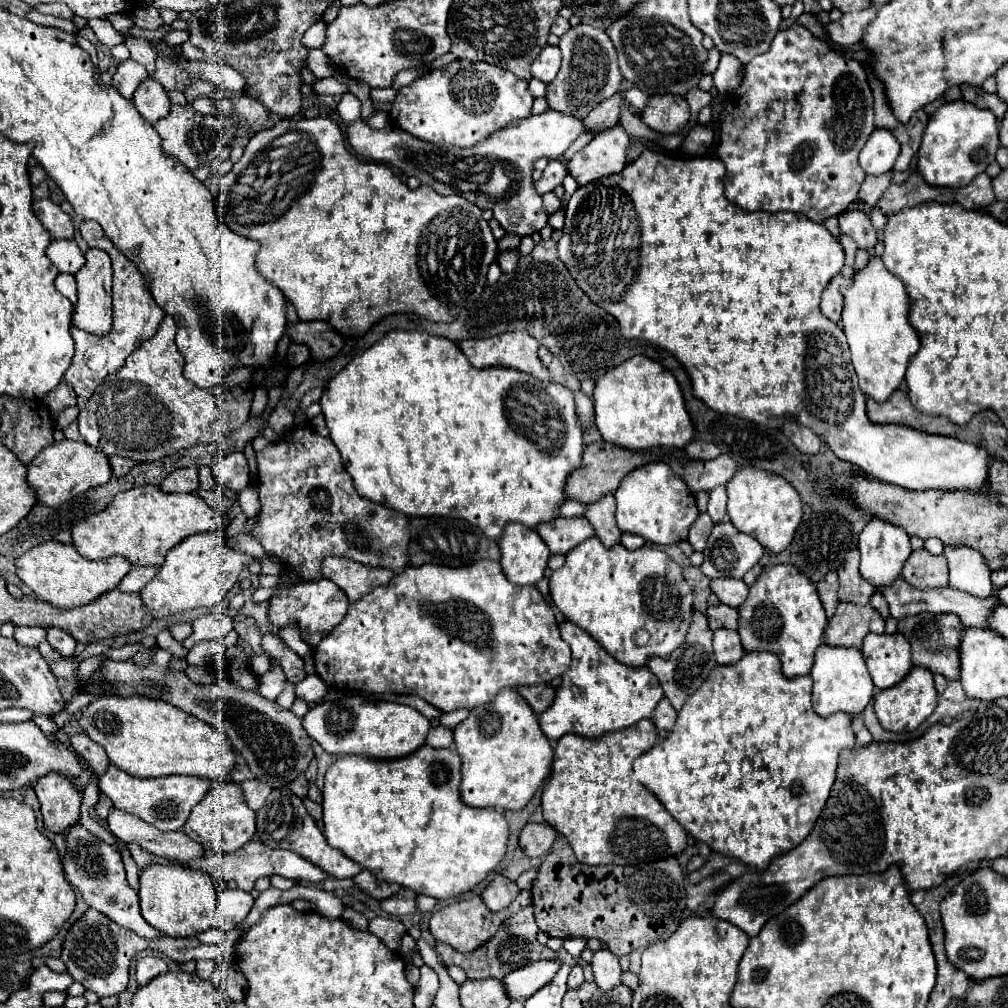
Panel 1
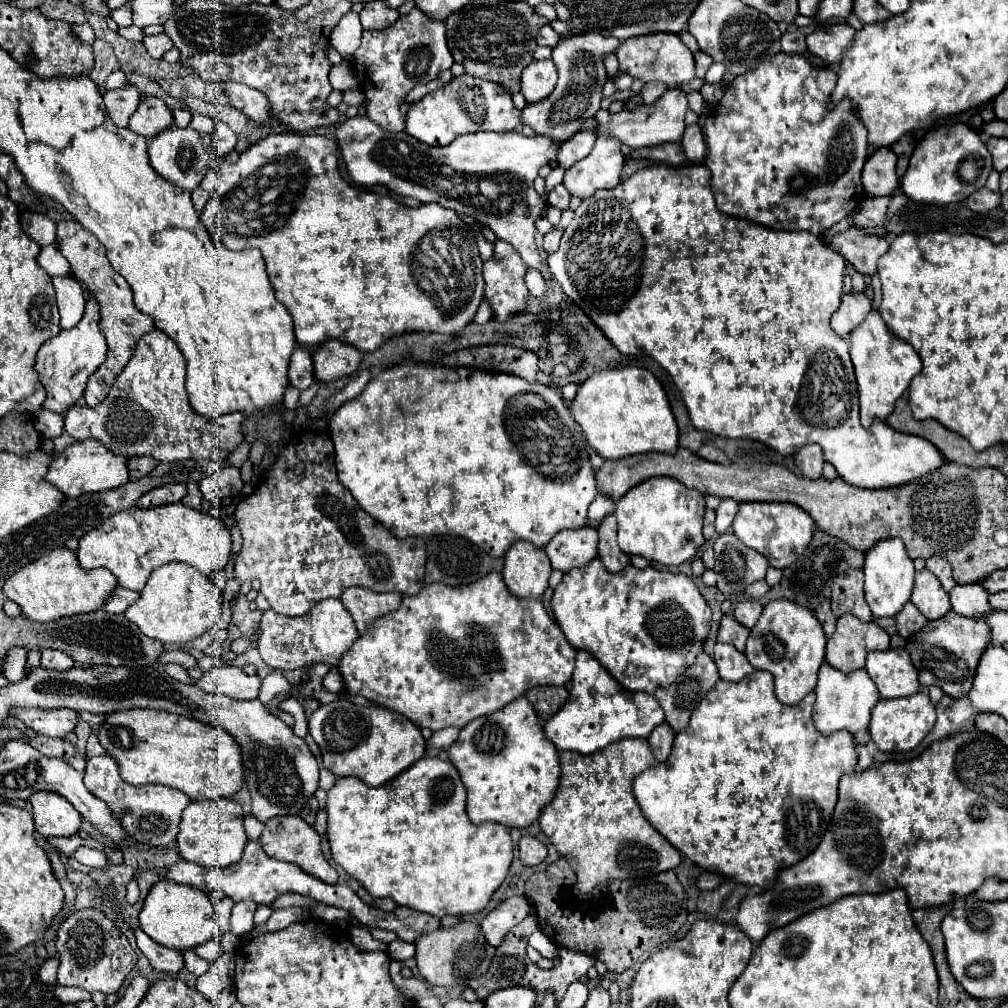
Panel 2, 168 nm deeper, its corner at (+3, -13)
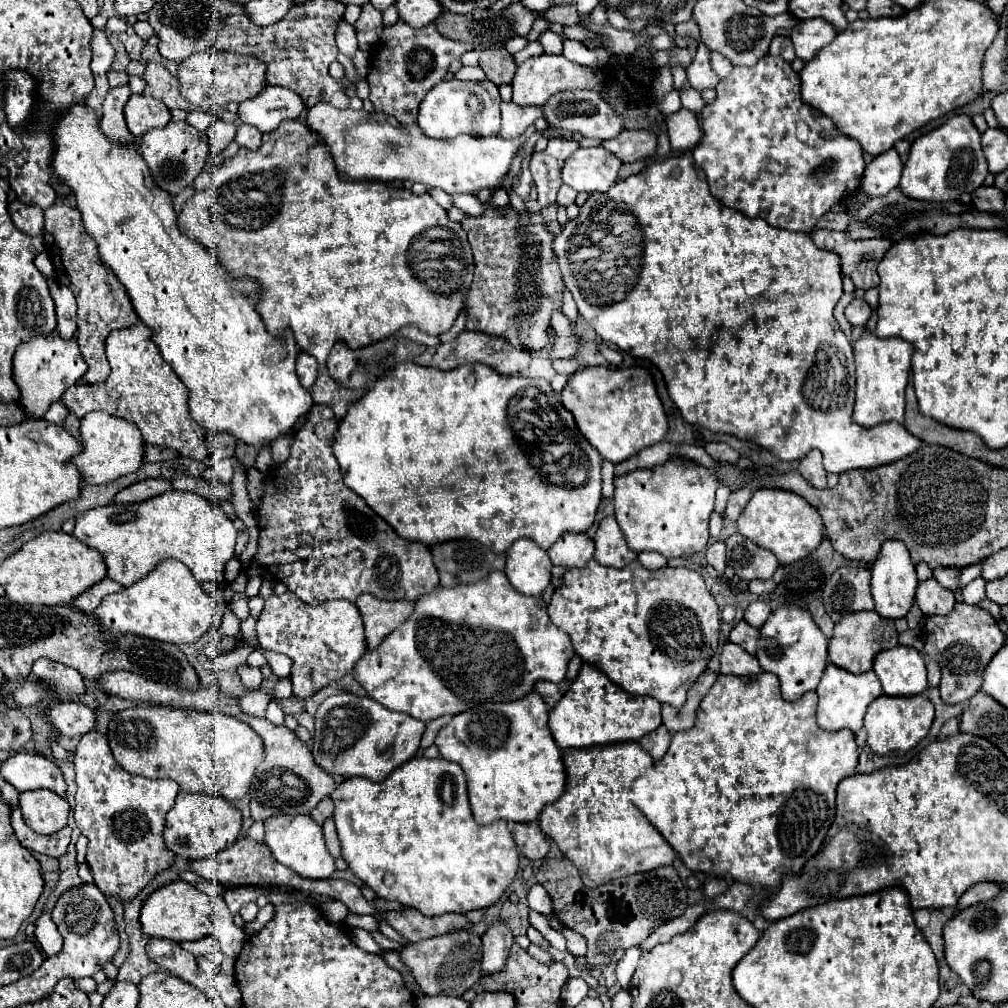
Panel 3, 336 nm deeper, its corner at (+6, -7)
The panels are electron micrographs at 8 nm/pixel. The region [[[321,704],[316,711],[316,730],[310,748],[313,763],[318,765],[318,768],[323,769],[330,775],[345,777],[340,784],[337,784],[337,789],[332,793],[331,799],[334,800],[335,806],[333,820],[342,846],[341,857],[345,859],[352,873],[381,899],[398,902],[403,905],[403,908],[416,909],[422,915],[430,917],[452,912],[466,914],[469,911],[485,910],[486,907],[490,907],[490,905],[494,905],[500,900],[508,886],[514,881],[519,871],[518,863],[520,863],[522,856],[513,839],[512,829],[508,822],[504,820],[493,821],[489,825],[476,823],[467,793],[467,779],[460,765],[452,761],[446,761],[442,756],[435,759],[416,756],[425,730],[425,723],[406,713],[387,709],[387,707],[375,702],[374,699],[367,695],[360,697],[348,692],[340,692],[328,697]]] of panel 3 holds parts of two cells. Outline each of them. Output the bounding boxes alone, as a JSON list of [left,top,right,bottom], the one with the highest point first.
[[310,692,425,781],[331,756,522,917]]

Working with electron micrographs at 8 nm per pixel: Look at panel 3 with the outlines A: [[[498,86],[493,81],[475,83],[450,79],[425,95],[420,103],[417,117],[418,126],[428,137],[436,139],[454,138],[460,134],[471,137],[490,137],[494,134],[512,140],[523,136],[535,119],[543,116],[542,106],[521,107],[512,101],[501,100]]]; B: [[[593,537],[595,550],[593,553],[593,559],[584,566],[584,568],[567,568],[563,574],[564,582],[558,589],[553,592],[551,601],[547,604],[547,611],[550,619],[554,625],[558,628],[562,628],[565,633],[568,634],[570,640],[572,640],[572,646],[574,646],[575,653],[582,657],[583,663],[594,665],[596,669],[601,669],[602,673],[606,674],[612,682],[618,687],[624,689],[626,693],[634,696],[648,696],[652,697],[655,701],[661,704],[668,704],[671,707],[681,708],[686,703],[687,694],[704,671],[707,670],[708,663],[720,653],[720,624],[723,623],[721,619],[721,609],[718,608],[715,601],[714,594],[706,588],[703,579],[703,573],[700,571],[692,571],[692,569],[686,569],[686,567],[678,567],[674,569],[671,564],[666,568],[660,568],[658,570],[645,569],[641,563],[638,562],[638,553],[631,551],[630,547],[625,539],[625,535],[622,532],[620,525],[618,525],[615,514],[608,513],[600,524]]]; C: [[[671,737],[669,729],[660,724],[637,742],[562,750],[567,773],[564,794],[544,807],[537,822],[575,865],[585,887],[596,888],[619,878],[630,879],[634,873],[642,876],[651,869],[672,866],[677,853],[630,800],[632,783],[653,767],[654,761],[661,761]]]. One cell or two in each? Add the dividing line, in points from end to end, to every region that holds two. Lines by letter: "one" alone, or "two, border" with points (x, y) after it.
A: two, border (501, 100), (499, 105), (500, 125), (497, 133)
B: two, border (593, 559), (600, 564), (617, 568), (621, 568), (632, 560), (636, 560)
C: two, border (638, 742), (645, 751), (654, 760)

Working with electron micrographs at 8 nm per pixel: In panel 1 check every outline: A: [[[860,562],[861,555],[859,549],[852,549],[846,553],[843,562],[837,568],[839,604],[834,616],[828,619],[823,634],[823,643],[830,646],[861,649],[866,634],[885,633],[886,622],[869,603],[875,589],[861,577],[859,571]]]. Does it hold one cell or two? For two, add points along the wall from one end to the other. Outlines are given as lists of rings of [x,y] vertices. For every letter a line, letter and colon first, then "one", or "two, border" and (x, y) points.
A: two, border (839, 602), (854, 603), (868, 603)

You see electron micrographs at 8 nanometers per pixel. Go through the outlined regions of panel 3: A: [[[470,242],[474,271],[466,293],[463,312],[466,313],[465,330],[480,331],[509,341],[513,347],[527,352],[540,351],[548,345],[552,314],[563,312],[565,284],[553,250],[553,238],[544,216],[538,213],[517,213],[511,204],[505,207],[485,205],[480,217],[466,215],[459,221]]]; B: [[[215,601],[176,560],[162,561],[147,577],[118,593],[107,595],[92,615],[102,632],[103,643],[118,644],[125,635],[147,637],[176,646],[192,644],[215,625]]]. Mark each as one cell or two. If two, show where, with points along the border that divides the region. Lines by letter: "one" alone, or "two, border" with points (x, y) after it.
A: one
B: one

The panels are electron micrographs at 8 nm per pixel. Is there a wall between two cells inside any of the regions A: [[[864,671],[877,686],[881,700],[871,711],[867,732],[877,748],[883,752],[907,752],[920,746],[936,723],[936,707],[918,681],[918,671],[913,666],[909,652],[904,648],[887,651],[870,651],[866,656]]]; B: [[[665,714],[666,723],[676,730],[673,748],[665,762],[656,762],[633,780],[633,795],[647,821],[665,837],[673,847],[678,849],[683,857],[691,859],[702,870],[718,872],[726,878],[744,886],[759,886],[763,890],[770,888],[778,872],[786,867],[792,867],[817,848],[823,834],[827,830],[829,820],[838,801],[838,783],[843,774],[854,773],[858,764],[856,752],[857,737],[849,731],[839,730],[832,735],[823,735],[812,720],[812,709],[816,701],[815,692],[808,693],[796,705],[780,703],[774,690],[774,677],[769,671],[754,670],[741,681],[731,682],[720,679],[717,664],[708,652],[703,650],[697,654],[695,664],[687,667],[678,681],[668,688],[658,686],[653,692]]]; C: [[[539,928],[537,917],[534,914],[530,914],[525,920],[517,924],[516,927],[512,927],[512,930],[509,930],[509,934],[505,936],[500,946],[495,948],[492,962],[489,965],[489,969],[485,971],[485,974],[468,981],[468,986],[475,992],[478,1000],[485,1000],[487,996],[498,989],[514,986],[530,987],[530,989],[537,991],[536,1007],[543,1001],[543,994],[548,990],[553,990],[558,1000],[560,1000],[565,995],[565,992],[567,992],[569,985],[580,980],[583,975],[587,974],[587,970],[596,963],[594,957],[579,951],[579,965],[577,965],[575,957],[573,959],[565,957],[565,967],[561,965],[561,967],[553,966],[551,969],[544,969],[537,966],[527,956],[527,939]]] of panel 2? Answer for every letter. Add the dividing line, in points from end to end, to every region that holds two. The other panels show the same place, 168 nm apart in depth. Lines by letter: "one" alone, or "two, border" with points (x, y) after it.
A: two, border (922, 689), (907, 696), (888, 699), (881, 698)
B: two, border (720, 680), (691, 711), (686, 725), (676, 732)
C: one

